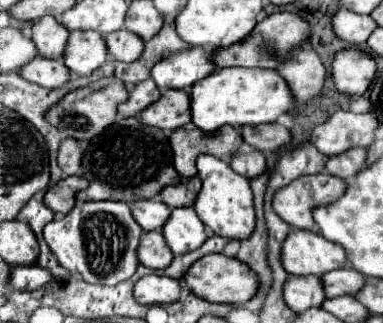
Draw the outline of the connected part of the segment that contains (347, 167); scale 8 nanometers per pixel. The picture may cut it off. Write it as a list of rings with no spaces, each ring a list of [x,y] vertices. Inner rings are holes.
[[[353,148],[353,150],[347,150],[339,156],[329,158],[325,170],[333,176],[353,180],[357,176],[357,172],[361,172],[365,168],[365,160],[367,160],[367,150],[365,148]]]

